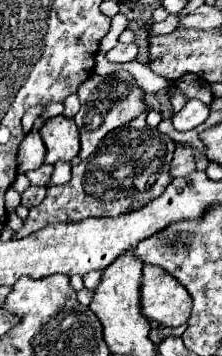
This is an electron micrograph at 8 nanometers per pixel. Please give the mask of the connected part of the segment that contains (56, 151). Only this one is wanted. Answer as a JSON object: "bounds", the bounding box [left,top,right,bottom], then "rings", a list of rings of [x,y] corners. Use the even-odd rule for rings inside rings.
{"bounds":[40,114,80,164],"rings":[[[58,114],[48,118],[40,128],[40,136],[46,144],[46,164],[56,164],[58,160],[72,160],[80,152],[78,126],[74,118]]]}

